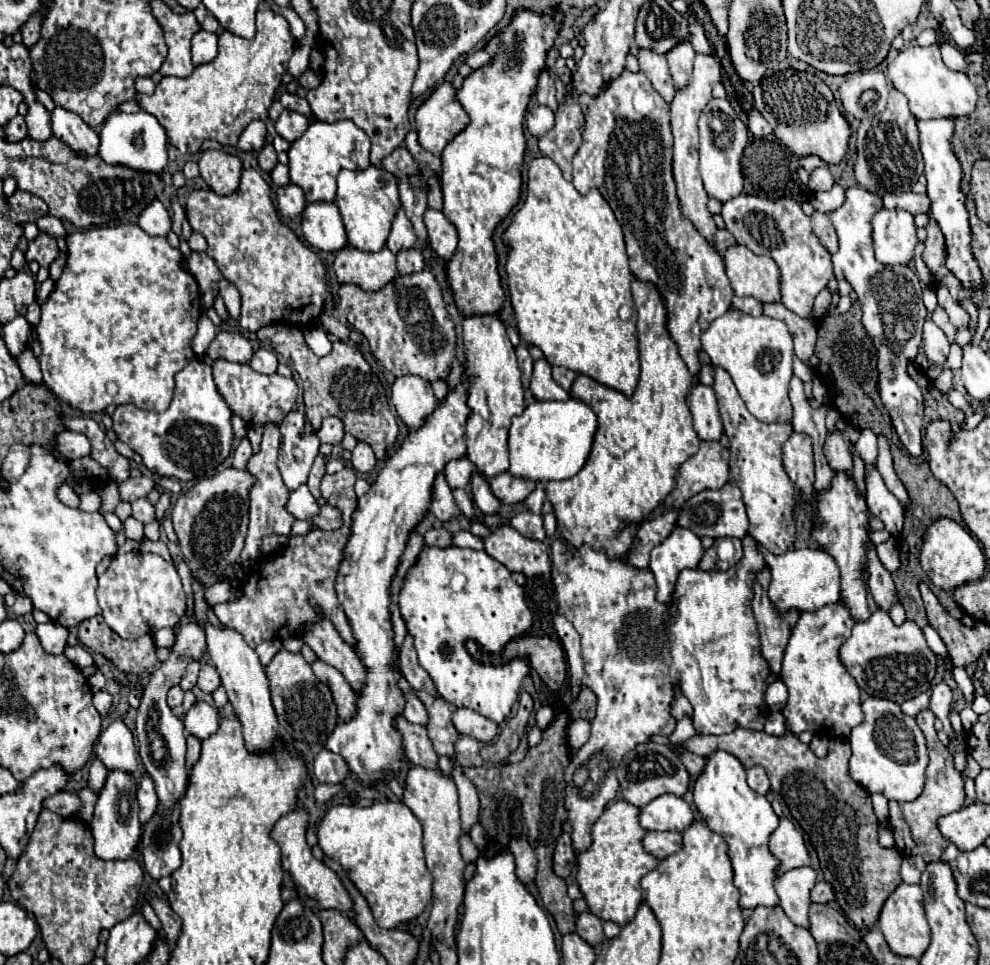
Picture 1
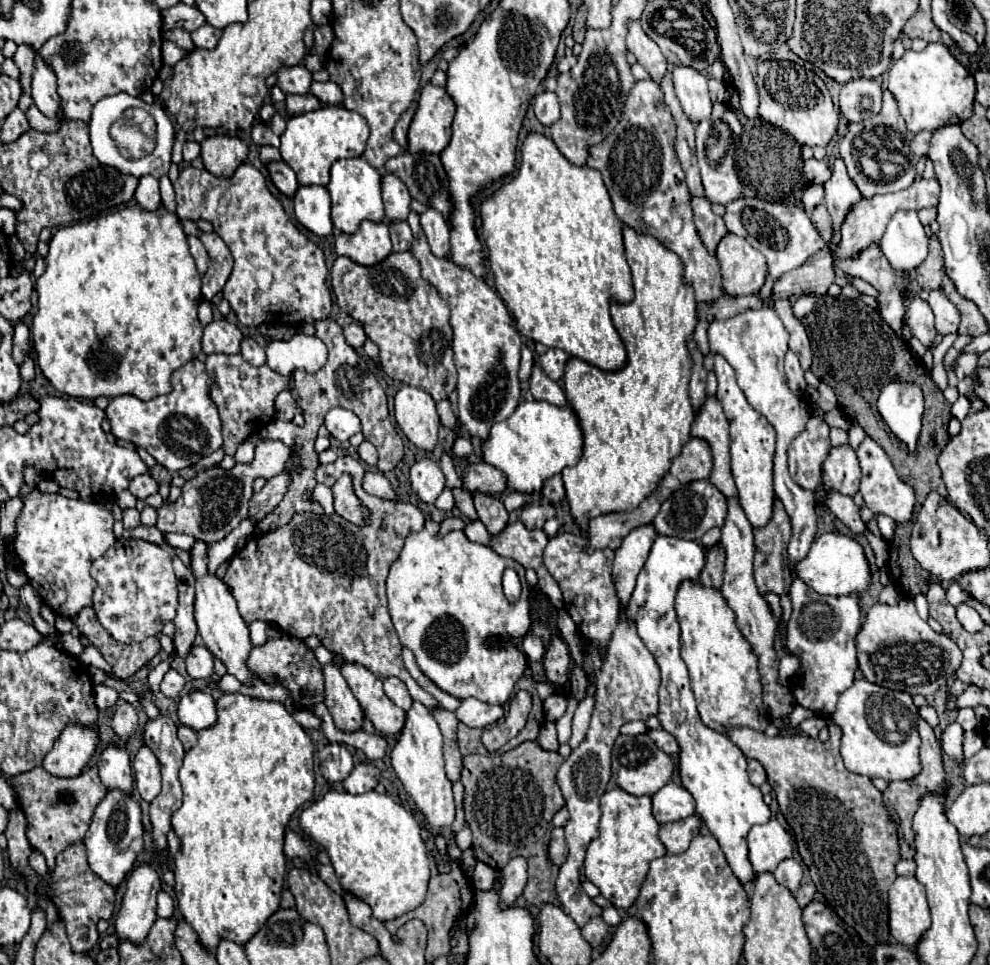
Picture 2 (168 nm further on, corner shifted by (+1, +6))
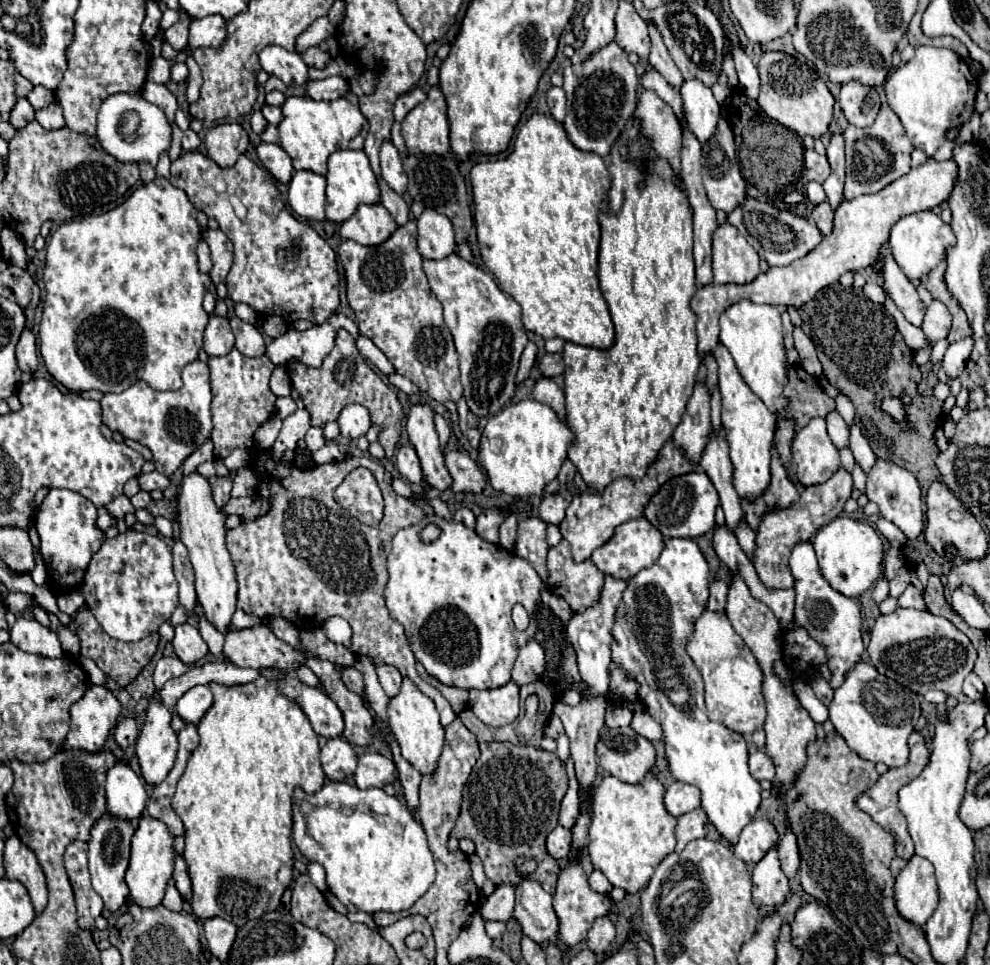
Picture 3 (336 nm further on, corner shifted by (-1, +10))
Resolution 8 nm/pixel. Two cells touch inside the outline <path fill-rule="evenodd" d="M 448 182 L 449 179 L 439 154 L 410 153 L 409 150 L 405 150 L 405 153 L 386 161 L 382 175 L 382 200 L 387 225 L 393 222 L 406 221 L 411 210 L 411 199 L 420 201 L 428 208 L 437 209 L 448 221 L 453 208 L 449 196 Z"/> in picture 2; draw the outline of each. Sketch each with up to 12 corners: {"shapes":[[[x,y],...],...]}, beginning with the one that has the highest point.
{"shapes":[[[405,153],[383,172],[411,199],[449,220],[453,205],[439,154]],[[383,172],[385,222],[406,221],[411,196],[403,181]]]}

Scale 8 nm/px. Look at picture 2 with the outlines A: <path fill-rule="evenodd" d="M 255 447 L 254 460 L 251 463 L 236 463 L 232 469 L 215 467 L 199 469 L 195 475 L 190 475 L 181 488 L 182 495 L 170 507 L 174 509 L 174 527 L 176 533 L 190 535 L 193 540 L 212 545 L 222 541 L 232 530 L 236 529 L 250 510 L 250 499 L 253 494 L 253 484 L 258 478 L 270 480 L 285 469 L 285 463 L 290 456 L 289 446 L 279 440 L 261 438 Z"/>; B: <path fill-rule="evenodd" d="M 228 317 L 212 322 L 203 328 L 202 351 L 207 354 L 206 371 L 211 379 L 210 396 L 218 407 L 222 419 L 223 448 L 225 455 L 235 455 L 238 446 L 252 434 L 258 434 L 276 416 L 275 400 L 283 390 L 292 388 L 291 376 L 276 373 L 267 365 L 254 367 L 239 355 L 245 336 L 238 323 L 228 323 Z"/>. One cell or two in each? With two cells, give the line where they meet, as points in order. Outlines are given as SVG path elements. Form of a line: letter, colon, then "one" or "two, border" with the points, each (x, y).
A: one
B: two, border (238, 354), (214, 352), (207, 355)

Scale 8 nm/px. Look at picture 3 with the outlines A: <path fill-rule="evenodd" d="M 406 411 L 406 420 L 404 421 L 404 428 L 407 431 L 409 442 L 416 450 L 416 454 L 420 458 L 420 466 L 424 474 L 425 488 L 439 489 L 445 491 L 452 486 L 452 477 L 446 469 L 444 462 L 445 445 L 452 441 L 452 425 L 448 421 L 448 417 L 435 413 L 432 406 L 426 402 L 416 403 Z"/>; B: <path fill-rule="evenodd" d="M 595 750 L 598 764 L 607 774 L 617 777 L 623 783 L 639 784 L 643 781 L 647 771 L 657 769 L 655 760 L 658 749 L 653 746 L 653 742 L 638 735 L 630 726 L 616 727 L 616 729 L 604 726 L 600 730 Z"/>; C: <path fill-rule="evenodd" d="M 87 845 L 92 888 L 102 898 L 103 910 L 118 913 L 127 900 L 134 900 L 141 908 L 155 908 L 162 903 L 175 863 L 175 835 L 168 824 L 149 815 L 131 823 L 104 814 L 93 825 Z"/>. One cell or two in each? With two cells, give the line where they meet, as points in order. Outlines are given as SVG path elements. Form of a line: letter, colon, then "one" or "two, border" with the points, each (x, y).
A: two, border (434, 411), (432, 415), (433, 427), (437, 433), (440, 448), (443, 451)
B: one
C: two, border (134, 823), (130, 839), (130, 857), (124, 874), (129, 899)

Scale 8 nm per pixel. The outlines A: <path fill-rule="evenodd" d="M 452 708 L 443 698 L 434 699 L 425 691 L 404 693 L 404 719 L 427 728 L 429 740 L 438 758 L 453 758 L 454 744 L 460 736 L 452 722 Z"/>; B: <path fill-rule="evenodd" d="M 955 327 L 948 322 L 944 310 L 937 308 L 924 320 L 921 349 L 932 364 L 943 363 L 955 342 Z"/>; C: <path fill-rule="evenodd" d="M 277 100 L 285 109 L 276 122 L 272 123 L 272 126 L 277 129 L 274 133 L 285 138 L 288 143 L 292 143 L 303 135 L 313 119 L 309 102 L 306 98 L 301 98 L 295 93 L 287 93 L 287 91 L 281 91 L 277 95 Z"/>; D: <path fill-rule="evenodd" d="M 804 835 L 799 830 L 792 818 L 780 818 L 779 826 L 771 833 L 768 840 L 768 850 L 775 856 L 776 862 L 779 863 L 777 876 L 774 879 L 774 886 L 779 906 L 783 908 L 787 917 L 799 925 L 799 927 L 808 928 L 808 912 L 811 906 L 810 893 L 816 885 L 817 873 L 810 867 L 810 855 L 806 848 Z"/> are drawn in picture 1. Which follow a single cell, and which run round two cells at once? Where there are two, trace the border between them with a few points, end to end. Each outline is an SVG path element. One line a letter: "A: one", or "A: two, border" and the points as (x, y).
A: two, border (416, 692), (416, 696), (427, 713), (426, 726)
B: two, border (929, 315), (930, 319), (942, 331), (950, 343)
C: two, border (285, 109), (297, 110), (311, 119)
D: two, border (808, 866), (797, 866), (777, 874)

